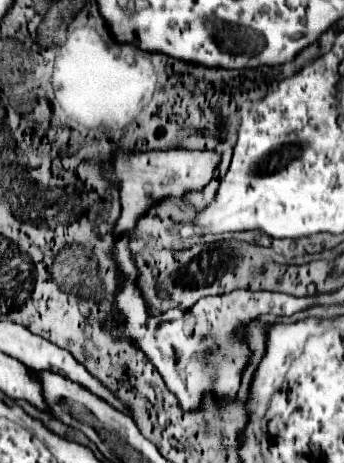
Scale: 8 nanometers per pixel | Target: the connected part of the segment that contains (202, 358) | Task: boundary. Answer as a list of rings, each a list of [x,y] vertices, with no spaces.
[[[134,279],[122,283],[122,293],[116,293],[110,319],[102,323],[110,337],[126,339],[136,349],[144,351],[150,363],[164,377],[164,383],[178,399],[182,411],[200,409],[204,393],[216,393],[216,397],[236,397],[242,381],[242,371],[250,363],[252,349],[244,341],[242,333],[250,321],[260,315],[290,317],[298,311],[308,309],[308,297],[292,297],[286,293],[270,291],[232,291],[226,295],[204,297],[194,303],[186,313],[182,309],[170,309],[164,315],[146,315],[144,301],[134,287]]]

